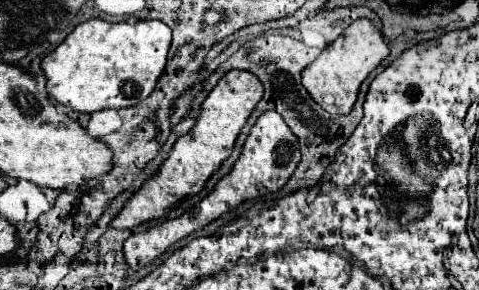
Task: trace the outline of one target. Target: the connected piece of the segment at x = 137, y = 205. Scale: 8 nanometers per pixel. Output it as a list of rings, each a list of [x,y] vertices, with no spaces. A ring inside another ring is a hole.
[[[229,70],[203,102],[201,116],[193,130],[175,142],[169,158],[163,162],[157,176],[143,184],[143,188],[131,196],[131,200],[115,216],[111,226],[115,230],[131,230],[143,222],[159,220],[163,218],[163,210],[179,204],[189,194],[199,194],[213,172],[217,172],[221,164],[231,156],[241,128],[247,124],[261,98],[263,84],[259,82],[259,78],[255,78],[255,74],[247,70]]]

